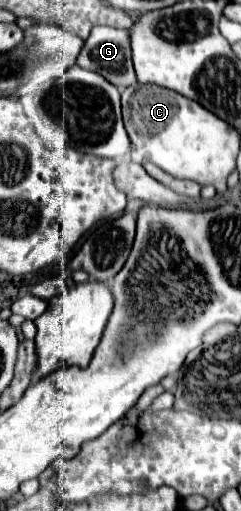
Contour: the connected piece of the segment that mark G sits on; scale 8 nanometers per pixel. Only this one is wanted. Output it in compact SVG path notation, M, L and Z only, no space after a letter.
M94 27L78 57L78 65L100 73L116 87L136 83L130 51L130 31L116 27Z

